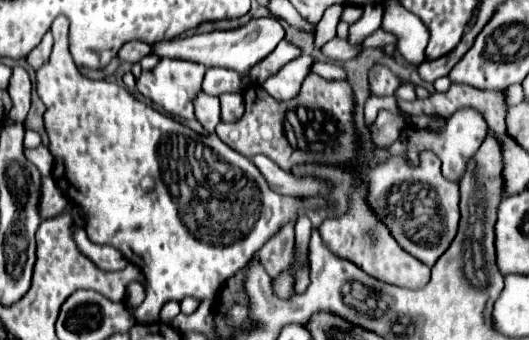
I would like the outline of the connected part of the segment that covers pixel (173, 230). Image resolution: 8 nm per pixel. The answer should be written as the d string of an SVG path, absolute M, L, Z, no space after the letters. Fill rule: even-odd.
M58 16L50 30L54 36L54 48L50 60L36 72L36 88L40 100L46 104L44 126L50 138L48 148L54 154L52 176L74 204L88 210L88 240L100 246L118 248L126 260L140 266L146 276L146 300L134 312L138 322L158 322L162 306L170 300L180 302L186 296L200 300L214 298L218 286L244 268L254 252L260 250L260 246L264 246L264 242L280 230L288 218L296 222L300 210L308 206L326 206L322 198L298 200L268 190L268 184L260 178L256 166L226 146L216 134L196 134L180 122L136 100L126 88L114 82L82 76L68 52L68 18ZM144 176L156 180L152 192L140 188Z

